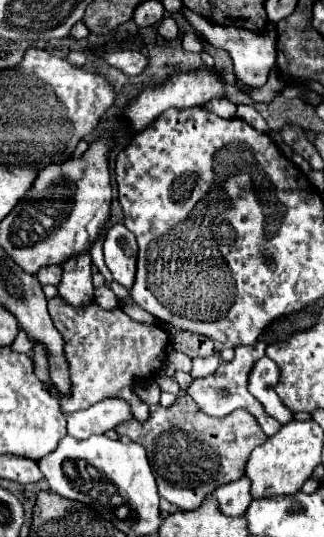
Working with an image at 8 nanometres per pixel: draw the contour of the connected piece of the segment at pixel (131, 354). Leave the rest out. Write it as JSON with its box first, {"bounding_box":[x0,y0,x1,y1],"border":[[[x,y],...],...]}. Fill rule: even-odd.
{"bounding_box":[48,297,170,421],"border":[[[54,297],[48,301],[48,311],[54,313],[56,329],[66,341],[64,351],[72,377],[72,395],[60,395],[62,411],[72,413],[88,409],[106,397],[122,397],[130,403],[134,417],[138,421],[146,421],[150,415],[148,405],[132,393],[132,385],[136,379],[150,379],[160,373],[166,359],[164,349],[170,341],[168,333],[164,329],[132,321],[120,307],[104,311],[92,303],[84,309],[74,309],[62,297]]]}

